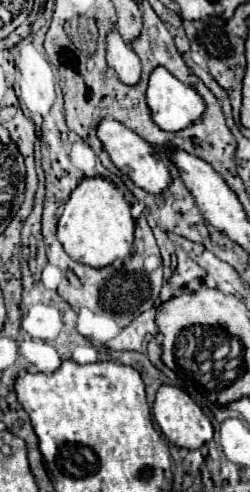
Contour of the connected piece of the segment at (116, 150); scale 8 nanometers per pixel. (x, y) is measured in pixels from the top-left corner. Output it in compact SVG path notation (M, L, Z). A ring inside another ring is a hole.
M105 117L105 121L101 121L101 125L97 127L97 137L103 143L105 151L109 153L111 161L115 163L115 167L123 175L127 175L137 187L141 187L147 193L161 193L163 189L169 187L169 169L167 169L169 163L165 161L165 157L161 157L153 149L153 145L149 145L137 133L133 133L131 129L127 129L119 121L115 121L111 117Z

